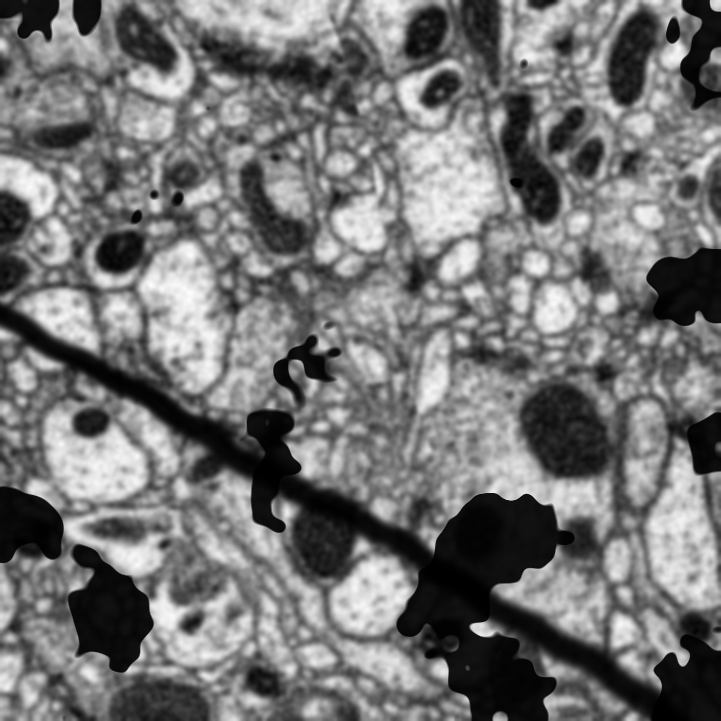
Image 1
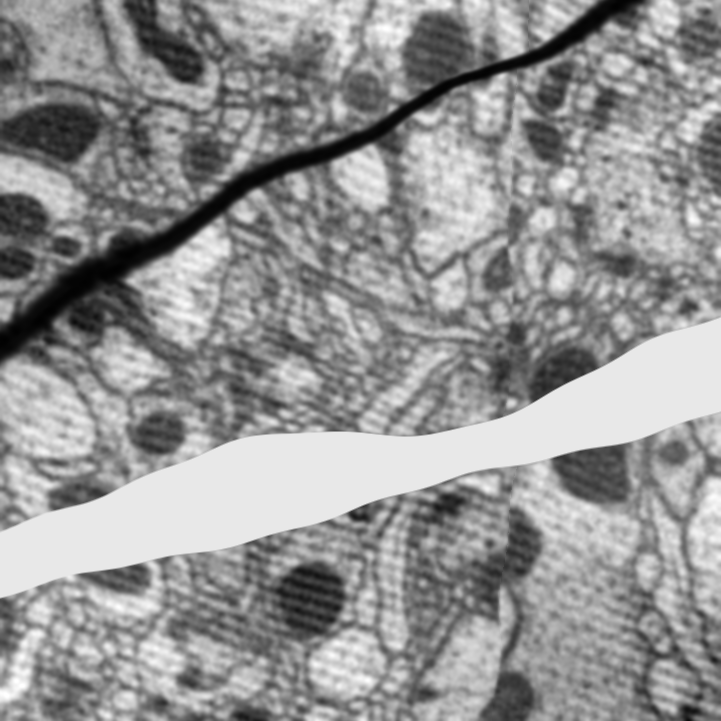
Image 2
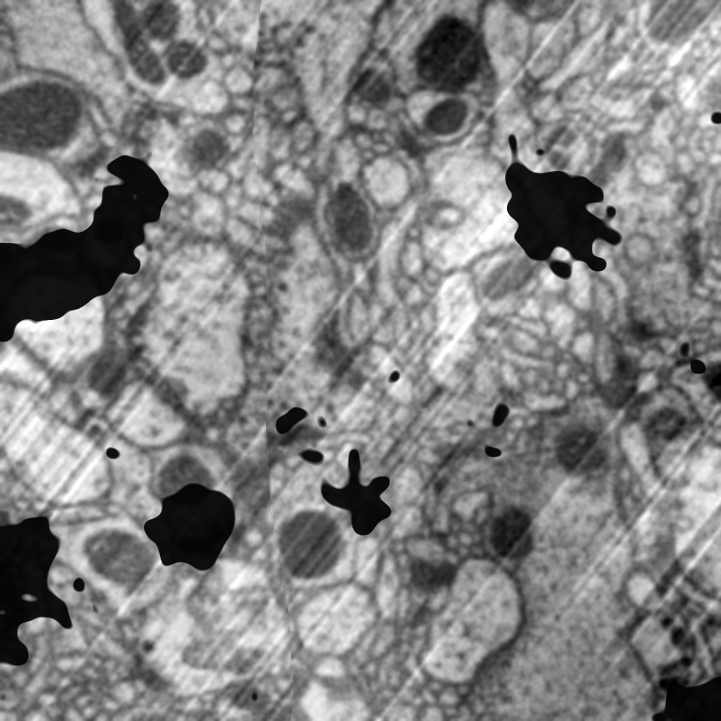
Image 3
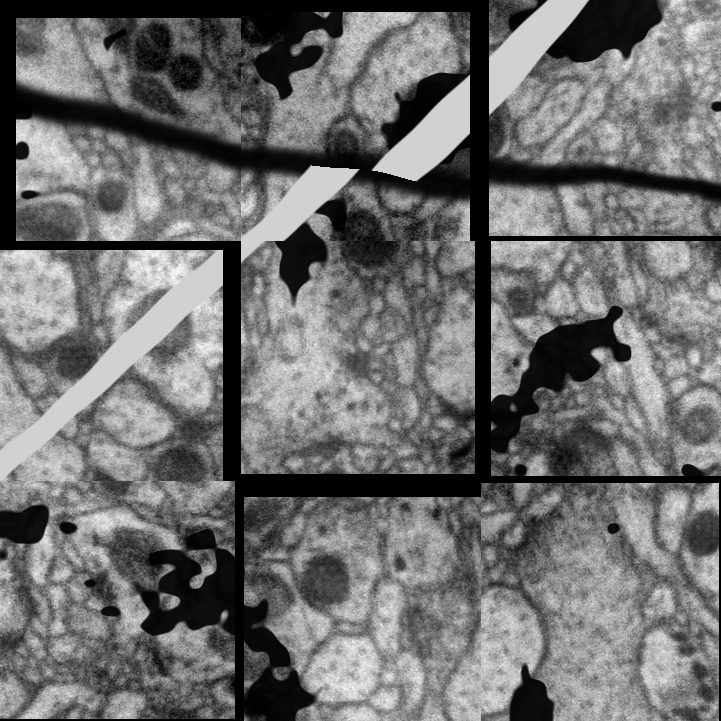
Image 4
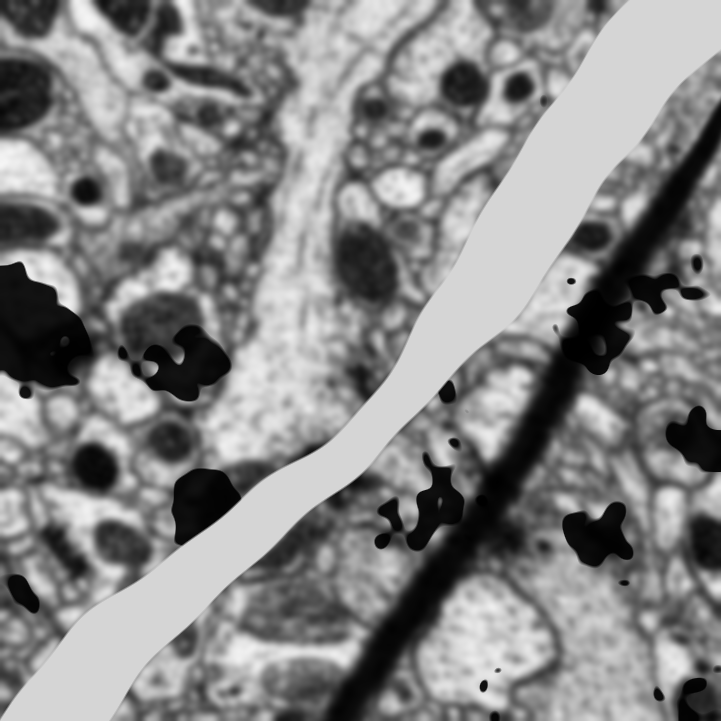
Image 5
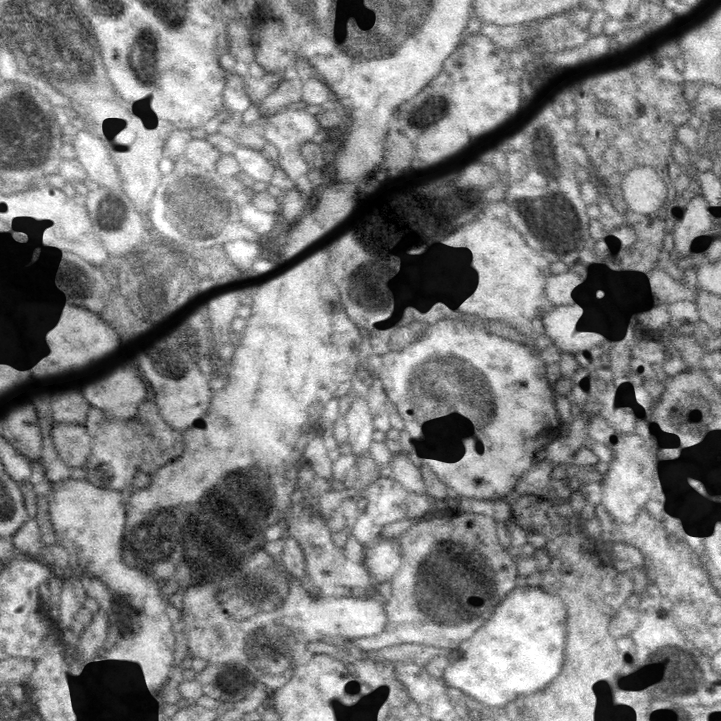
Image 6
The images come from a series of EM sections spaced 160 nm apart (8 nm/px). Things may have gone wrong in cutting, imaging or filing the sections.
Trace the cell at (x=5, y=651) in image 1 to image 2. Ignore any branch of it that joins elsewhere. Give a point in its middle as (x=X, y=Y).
(x=21, y=675)

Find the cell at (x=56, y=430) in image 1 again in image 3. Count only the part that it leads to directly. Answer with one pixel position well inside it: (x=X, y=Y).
(x=63, y=466)

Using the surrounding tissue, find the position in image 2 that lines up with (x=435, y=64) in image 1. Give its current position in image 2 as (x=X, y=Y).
(x=440, y=71)

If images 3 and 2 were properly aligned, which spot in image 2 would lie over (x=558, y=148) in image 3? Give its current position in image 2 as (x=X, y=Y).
(x=541, y=99)

